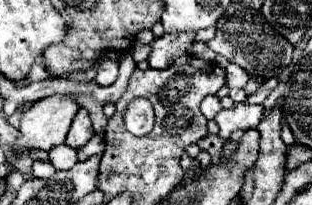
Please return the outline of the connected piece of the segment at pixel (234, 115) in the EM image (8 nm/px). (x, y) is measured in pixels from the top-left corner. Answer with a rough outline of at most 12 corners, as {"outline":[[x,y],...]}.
{"outline":[[238,103],[222,109],[214,121],[220,137],[258,127],[262,105]]}

